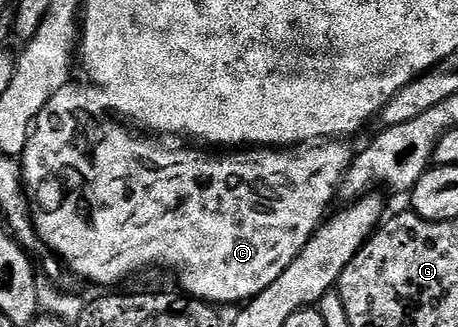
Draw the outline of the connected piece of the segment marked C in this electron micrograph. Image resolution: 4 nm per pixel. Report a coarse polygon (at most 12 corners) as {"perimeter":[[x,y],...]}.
{"perimeter":[[70,82],[21,155],[40,245],[81,279],[264,292],[353,159],[91,140]]}

